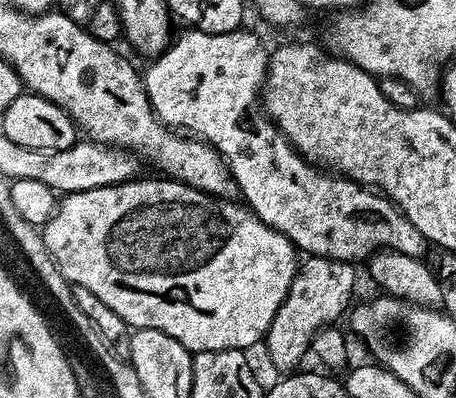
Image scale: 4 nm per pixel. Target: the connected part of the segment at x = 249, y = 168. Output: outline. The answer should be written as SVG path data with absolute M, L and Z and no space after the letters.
M195 29L185 32L185 35L177 34L169 42L167 50L153 58L148 68L143 68L148 100L153 113L167 127L179 129L212 144L232 172L239 194L249 211L253 211L267 227L286 236L301 252L337 259L343 263L355 264L356 259L367 260L373 253L382 250L406 253L418 259L425 254L424 250L429 250L428 240L418 233L418 229L414 229L414 225L410 225L408 218L391 199L352 179L329 173L309 163L276 128L262 102L270 51L264 48L263 41L254 32L247 29L213 35Z

